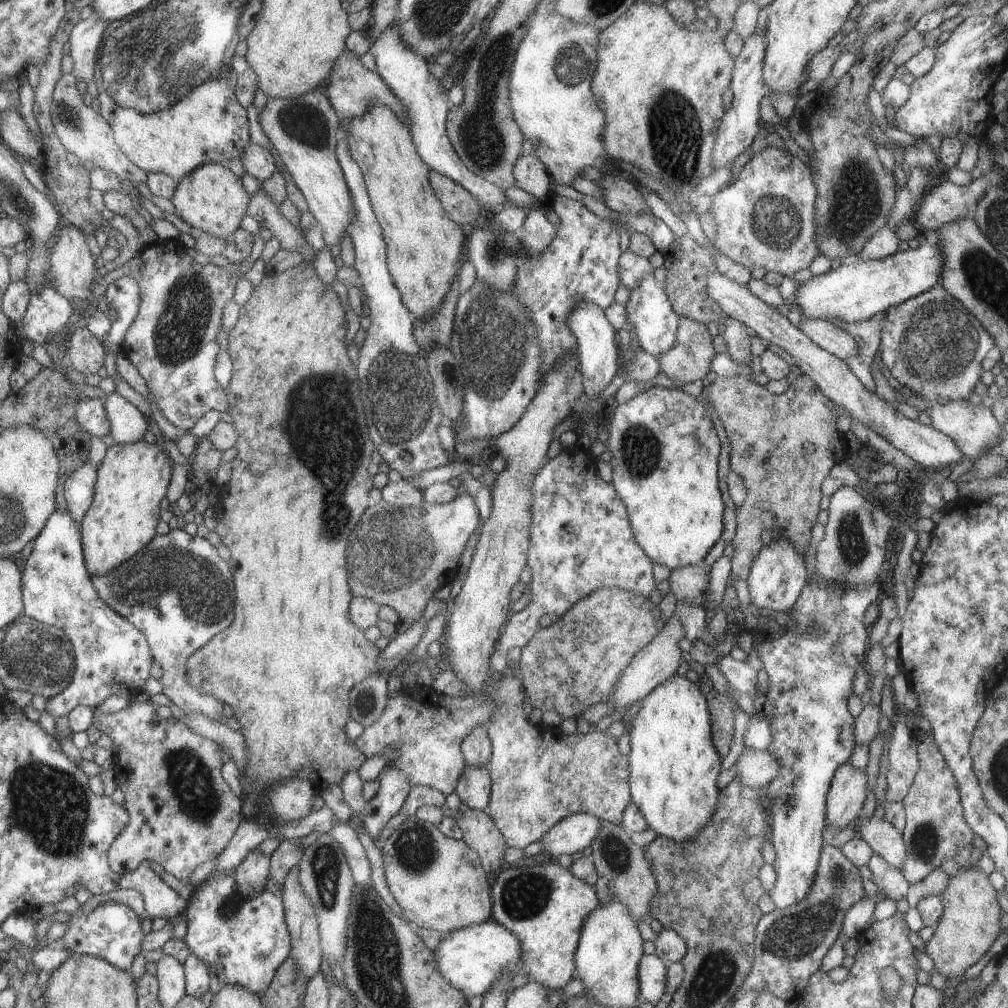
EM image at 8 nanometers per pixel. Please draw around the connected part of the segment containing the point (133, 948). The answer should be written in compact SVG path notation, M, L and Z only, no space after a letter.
M117 902L99 904L89 914L85 914L79 906L65 922L65 933L58 937L70 954L98 957L115 966L115 969L129 972L133 959L141 952L140 945L144 938L141 920L129 906Z

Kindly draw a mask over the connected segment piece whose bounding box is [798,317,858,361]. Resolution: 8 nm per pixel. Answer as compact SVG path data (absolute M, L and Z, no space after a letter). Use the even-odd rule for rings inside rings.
M801 317L798 330L803 332L811 342L827 353L833 354L843 361L857 354L857 346L850 335L825 319Z

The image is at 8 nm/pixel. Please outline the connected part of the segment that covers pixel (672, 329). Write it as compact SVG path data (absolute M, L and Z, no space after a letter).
M628 249L618 260L620 286L625 286L630 292L628 302L623 305L626 311L626 326L632 328L641 350L653 357L664 354L676 344L680 318L673 313L662 286L655 280L652 274L654 269L649 260L633 254Z

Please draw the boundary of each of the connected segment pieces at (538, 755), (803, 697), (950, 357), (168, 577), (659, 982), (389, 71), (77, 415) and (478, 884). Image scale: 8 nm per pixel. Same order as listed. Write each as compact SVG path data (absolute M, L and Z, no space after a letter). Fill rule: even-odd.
M576 350L567 355L551 370L543 375L535 397L527 406L525 413L508 432L489 438L490 445L497 447L505 459L505 470L498 474L490 492L492 512L477 530L476 548L471 556L471 564L466 572L461 591L453 600L449 620L444 626L440 640L443 663L449 666L465 686L467 696L484 695L493 706L487 724L486 734L492 747L492 756L487 765L491 787L487 814L494 826L503 836L507 847L524 849L527 845L541 839L549 828L558 821L576 813L588 813L601 821L621 825L623 812L630 804L628 786L628 758L617 748L617 739L606 732L591 729L587 734L561 734L559 728L549 728L542 724L535 726L528 722L523 712L526 691L519 676L514 677L510 670L497 673L491 669L490 659L494 654L501 629L510 613L510 589L519 581L519 574L526 566L529 545L531 480L542 466L549 444L553 440L553 429L566 417L572 415L571 405L583 393L582 379Z
M817 574L810 584L803 586L802 594L790 609L795 622L785 625L788 629L782 636L765 640L757 645L757 657L767 673L768 684L766 698L774 707L773 719L768 721L771 732L771 744L765 750L775 757L780 765L778 776L763 789L763 799L767 806L770 833L768 835L775 850L772 868L776 873L774 886L769 890L776 909L785 909L803 901L816 878L820 851L823 849L822 833L826 828L826 793L828 792L835 770L848 762L854 749L854 718L847 711L847 698L852 693L851 685L857 666L865 666L867 654L868 630L864 625L866 609L877 601L879 584L875 582L867 587L839 587L834 583L825 583ZM811 626L823 631L819 636L809 635Z
M940 284L880 315L878 355L891 377L921 399L945 403L966 400L982 373L981 360L993 346L979 322Z
M175 528L155 536L126 562L106 574L94 575L90 582L106 606L143 634L151 659L159 663L163 671L158 679L162 694L183 714L199 712L219 720L223 704L190 686L186 680L188 657L233 620L231 570L228 562L219 558L216 548L199 536L189 536Z
M643 955L637 975L641 999L654 1006L659 1000L666 998L666 964L657 956Z
M394 22L386 30L383 30L377 39L373 39L369 52L375 59L376 74L390 88L400 105L404 107L404 113L407 114L407 128L421 161L429 169L453 180L471 196L478 198L483 204L479 206L484 211L484 215L507 204L508 199L504 190L493 187L479 176L474 176L458 160L446 136L446 115L450 106L446 91L442 88L440 80L429 74L427 62L402 42Z
M85 398L74 404L74 420L78 428L90 437L100 438L109 433L103 400Z
M412 815L391 832L391 836L383 842L383 846L379 846L379 850L388 890L397 902L402 918L409 924L424 930L434 930L445 936L452 931L492 919L492 901L486 872L481 867L479 856L461 839L445 837L435 826L416 820Z

